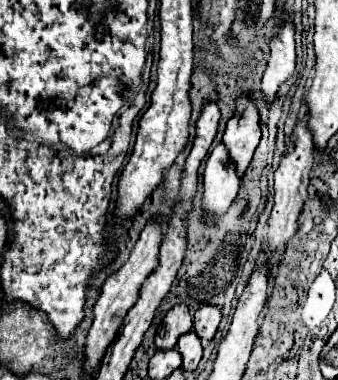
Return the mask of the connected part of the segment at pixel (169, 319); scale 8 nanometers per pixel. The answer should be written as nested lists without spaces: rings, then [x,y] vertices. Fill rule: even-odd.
[[[174,305],[162,325],[158,327],[158,333],[156,333],[156,345],[160,349],[172,349],[178,341],[180,335],[188,333],[192,329],[192,317],[190,317],[190,309],[188,305]]]

